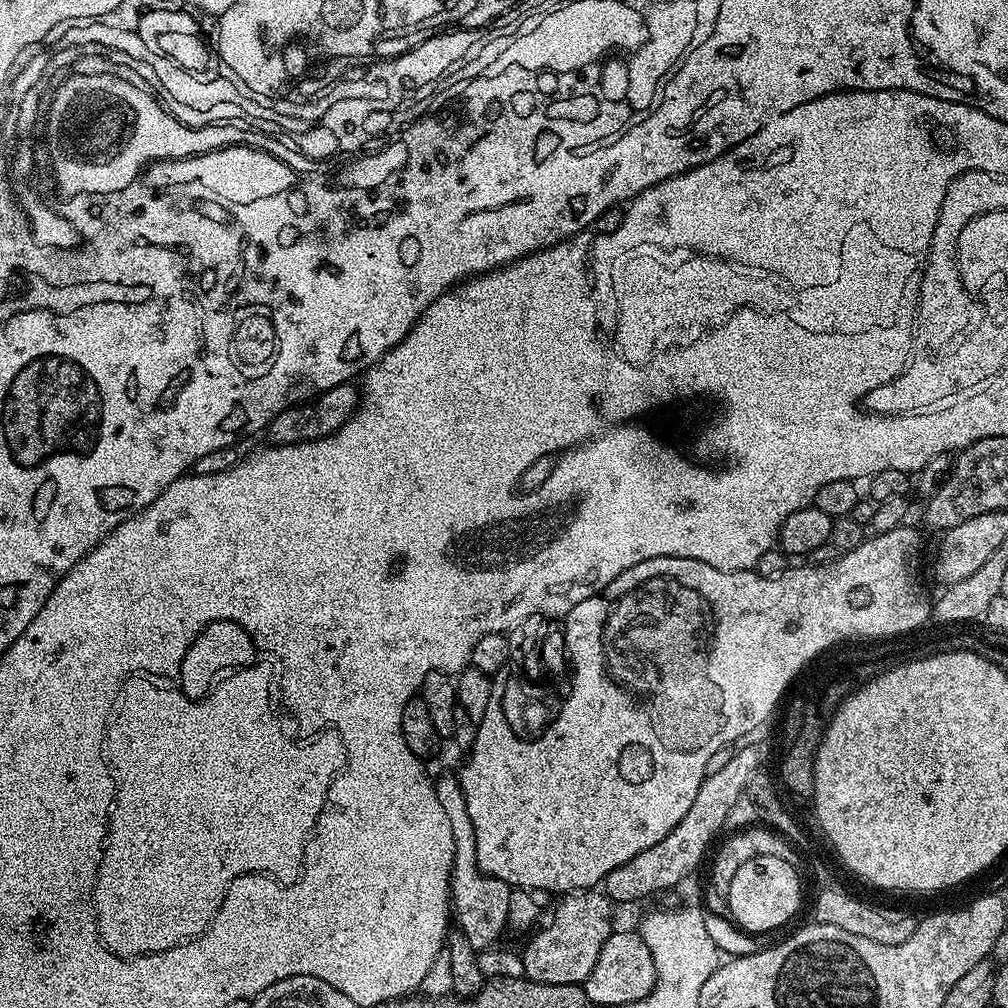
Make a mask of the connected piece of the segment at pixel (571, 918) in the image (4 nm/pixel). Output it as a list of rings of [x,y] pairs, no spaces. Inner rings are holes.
[[[577,890],[561,900],[564,901],[560,905],[555,905],[552,921],[544,929],[541,927],[535,933],[537,936],[522,949],[524,976],[539,984],[583,985],[590,970],[594,970],[594,962],[598,962],[602,946],[606,946],[606,938],[614,931],[614,904],[600,890]]]

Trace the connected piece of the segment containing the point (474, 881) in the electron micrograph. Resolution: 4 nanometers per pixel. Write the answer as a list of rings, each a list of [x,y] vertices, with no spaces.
[[[459,775],[436,776],[434,780],[438,802],[442,810],[446,810],[446,818],[450,818],[450,834],[452,835],[452,879],[450,881],[450,916],[455,927],[469,939],[474,949],[481,950],[493,947],[496,940],[508,928],[508,911],[513,885],[502,882],[493,876],[486,876],[478,866],[478,842],[474,840],[474,822],[470,822],[470,810],[466,808],[466,794],[462,794]]]

